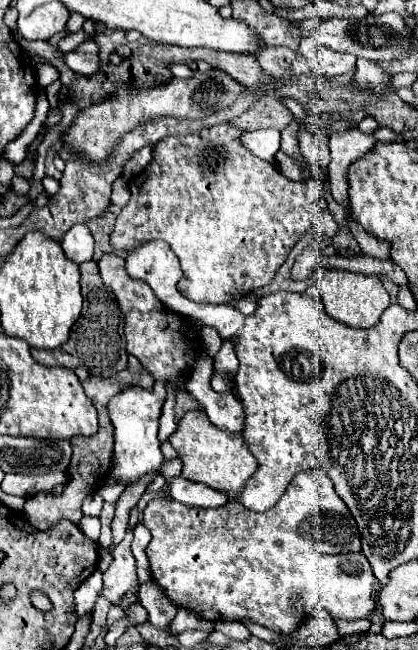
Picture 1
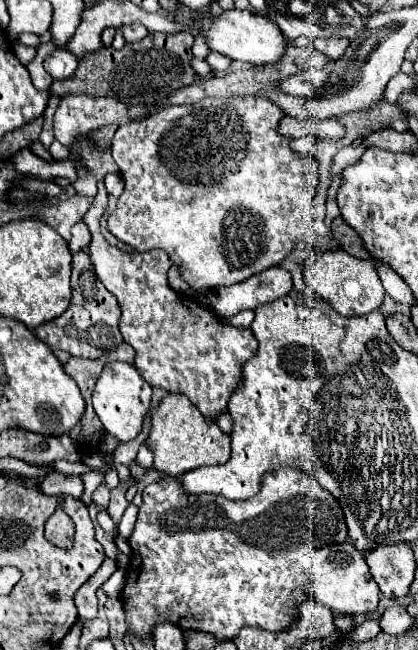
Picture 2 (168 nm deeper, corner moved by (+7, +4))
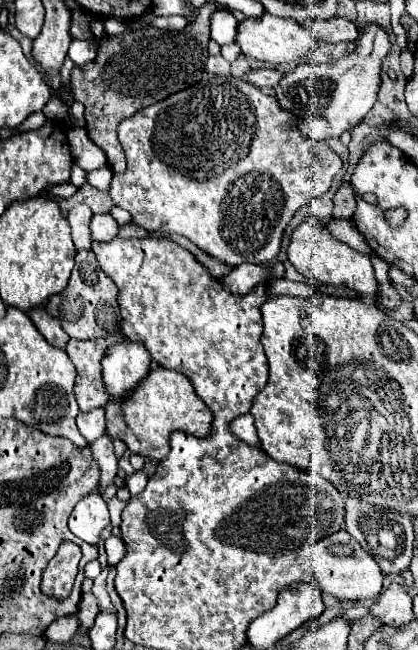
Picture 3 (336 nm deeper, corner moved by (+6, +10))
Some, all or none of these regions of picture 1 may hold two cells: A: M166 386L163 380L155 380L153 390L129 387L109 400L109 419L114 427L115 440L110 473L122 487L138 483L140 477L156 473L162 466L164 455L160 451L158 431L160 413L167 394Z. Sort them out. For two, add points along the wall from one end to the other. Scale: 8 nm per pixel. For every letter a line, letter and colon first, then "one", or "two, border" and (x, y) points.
A: one

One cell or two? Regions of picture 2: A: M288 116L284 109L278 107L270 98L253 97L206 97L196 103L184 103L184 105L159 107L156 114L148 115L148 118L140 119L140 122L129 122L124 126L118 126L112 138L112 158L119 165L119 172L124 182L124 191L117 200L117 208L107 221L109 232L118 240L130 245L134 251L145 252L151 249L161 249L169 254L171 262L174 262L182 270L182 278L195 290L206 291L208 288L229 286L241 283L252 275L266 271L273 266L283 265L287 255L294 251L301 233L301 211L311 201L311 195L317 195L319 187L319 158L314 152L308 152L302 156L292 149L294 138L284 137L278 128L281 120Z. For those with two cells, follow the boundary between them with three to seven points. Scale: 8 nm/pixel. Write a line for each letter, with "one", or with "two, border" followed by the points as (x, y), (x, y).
A: one

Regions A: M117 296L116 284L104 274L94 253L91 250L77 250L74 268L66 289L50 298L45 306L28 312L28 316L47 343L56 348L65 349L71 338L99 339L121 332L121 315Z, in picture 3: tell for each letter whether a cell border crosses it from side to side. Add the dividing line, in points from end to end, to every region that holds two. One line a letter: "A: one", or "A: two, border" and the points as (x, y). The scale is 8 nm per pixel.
A: two, border (45, 306), (44, 308), (58, 321), (61, 328), (70, 338)

